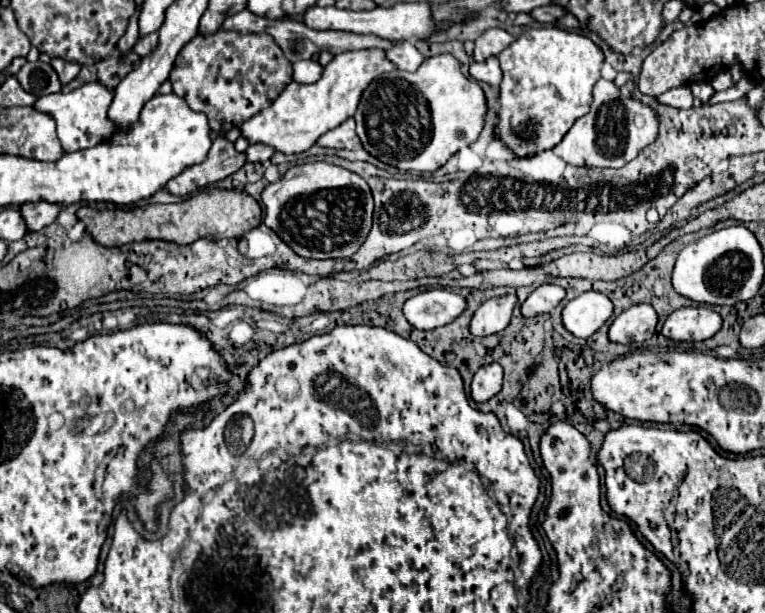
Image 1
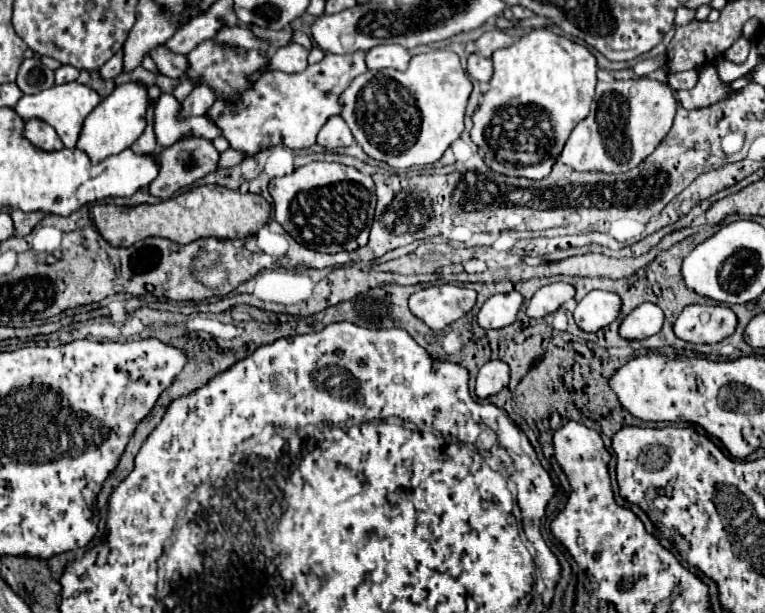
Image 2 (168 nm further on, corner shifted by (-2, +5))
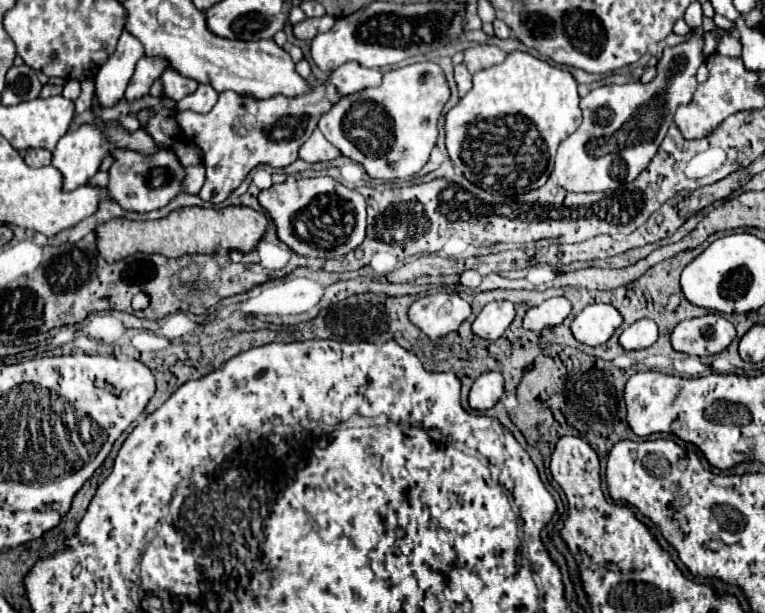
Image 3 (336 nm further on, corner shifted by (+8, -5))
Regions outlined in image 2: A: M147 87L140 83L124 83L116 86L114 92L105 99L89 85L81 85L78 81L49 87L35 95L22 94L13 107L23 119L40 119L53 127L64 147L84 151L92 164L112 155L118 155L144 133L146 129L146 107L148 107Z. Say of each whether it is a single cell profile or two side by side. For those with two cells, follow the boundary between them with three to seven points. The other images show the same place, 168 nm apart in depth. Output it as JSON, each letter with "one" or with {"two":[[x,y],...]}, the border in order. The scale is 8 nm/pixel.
{"A":{"two":[[101,99],[85,117],[75,147]]}}

